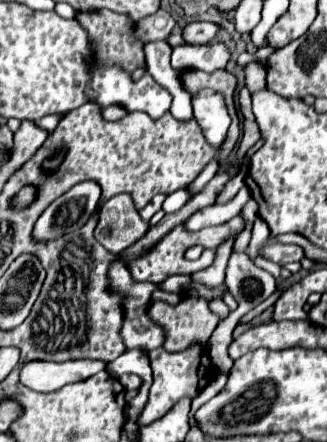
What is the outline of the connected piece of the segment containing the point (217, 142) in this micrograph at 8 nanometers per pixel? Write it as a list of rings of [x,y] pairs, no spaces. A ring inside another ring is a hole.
[[[201,89],[197,91],[197,95],[191,97],[191,105],[193,117],[197,117],[199,127],[205,133],[205,139],[211,143],[211,147],[221,147],[231,125],[223,95],[217,91]]]

